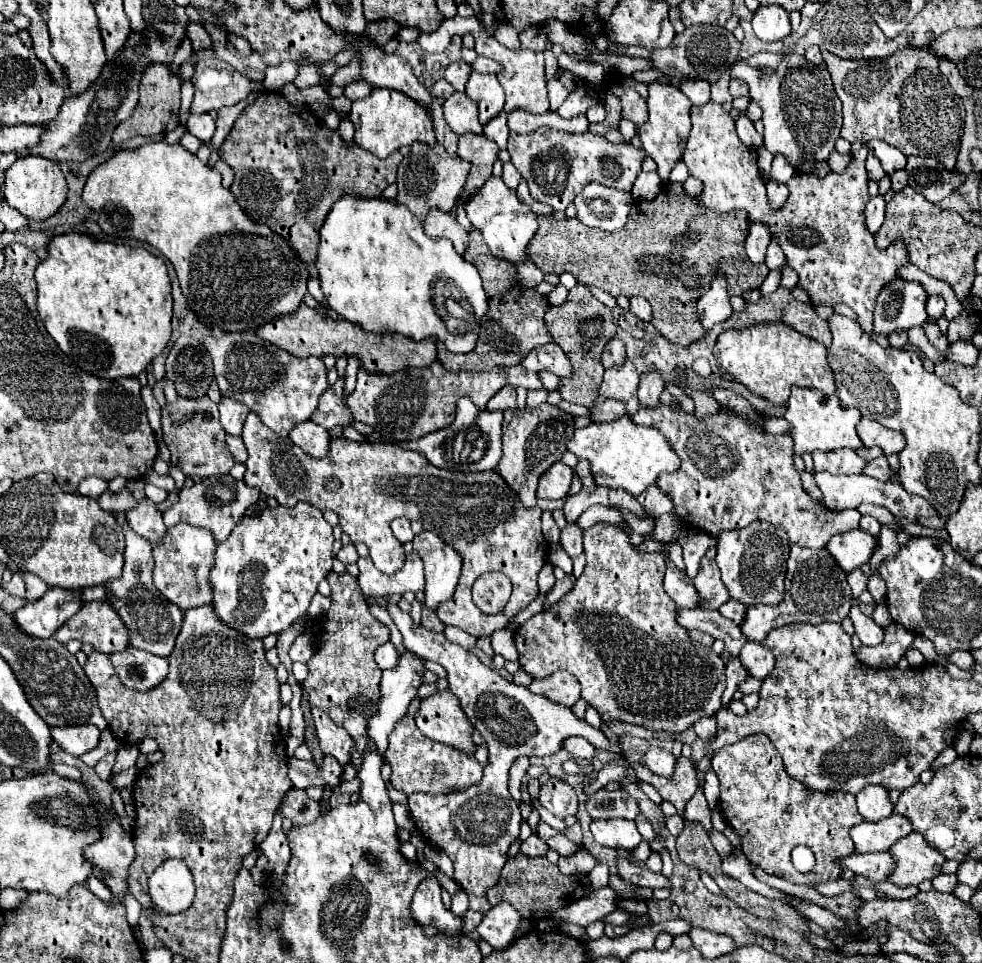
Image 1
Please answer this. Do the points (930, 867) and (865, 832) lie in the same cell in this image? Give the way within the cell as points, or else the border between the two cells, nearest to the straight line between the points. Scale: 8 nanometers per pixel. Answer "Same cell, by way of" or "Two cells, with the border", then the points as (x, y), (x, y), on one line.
Two cells, with the border (889, 851), (892, 845), (895, 845), (900, 839), (903, 839), (915, 830)

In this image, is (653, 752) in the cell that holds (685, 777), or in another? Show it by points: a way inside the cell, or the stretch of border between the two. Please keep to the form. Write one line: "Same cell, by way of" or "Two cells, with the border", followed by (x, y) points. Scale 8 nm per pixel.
Two cells, with the border (641, 762), (641, 764), (649, 767), (654, 773), (664, 777), (671, 777), (675, 769), (675, 760), (677, 759)

